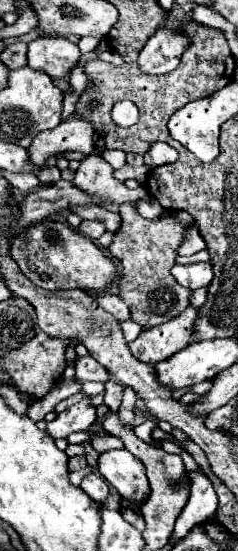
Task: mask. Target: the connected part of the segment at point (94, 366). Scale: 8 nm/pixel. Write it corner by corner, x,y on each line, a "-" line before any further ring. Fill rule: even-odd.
78,357
74,363
76,369
76,379
78,381
94,381
94,379
108,379
108,371
104,371
104,367
100,363
96,363
96,359
88,357

